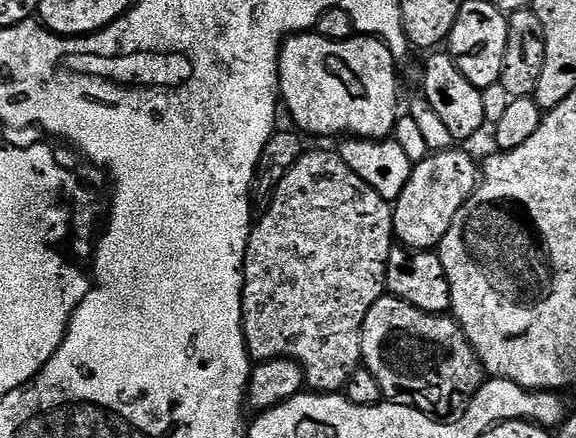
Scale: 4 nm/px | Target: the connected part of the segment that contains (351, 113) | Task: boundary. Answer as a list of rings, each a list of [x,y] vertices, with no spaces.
[[[315,32],[291,35],[280,48],[279,97],[283,109],[288,109],[305,135],[389,137],[396,126],[398,110],[396,62],[388,46],[387,41],[375,36],[353,36],[339,42],[326,40]]]

